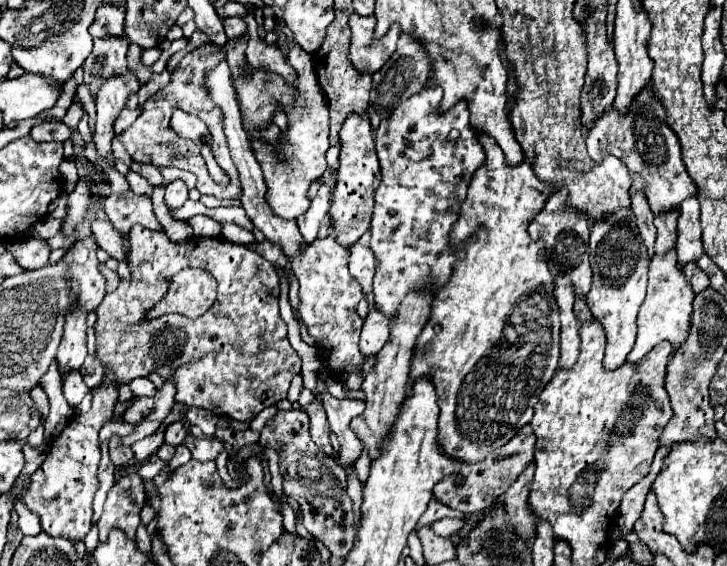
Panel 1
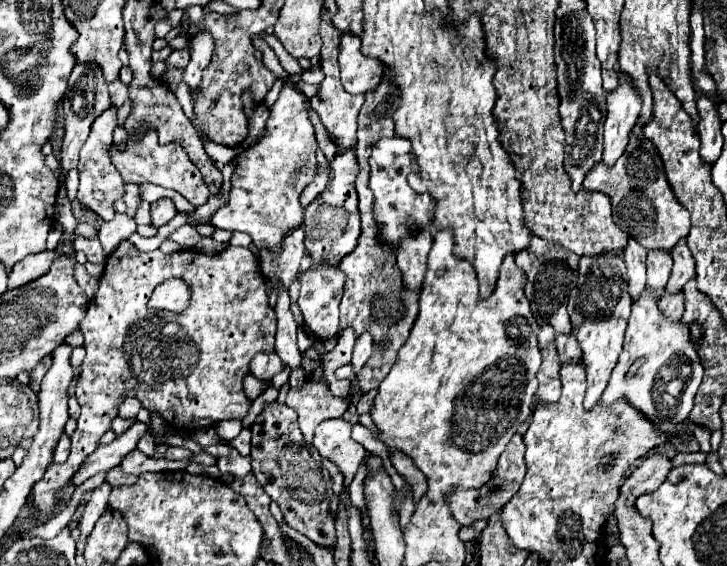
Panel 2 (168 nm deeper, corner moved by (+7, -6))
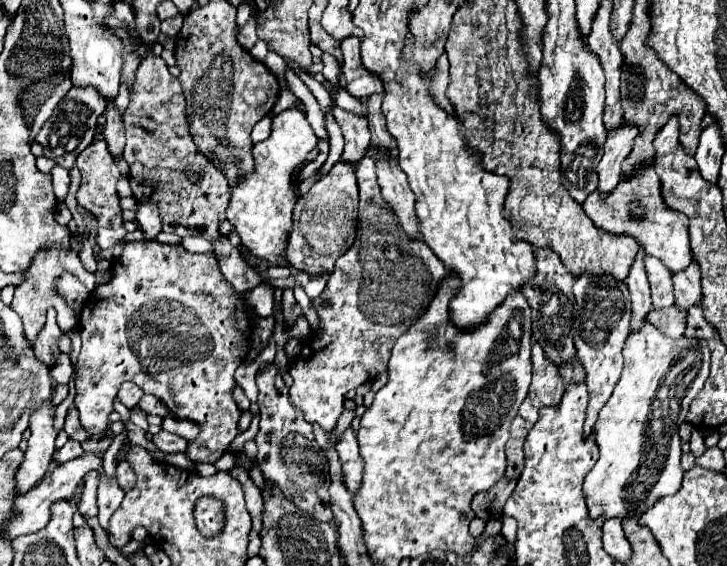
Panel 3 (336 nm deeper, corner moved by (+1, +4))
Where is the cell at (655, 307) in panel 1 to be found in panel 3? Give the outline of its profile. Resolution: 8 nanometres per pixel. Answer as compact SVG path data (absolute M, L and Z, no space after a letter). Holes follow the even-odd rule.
M648 320L640 332L630 334L624 354L624 370L620 382L614 388L614 394L600 410L598 422L594 424L594 440L600 450L600 458L596 466L584 480L584 498L588 504L590 518L628 518L628 516L642 516L650 510L662 496L676 494L682 486L682 470L680 470L680 436L678 426L686 420L688 406L692 398L704 386L708 372L710 372L710 348L704 340L672 340L658 332Z

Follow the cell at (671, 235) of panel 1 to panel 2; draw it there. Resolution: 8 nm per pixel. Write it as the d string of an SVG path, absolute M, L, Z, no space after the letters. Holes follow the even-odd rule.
M650 250L648 252L648 288L654 288L654 294L660 298L664 294L666 280L670 276L672 256L668 250Z

